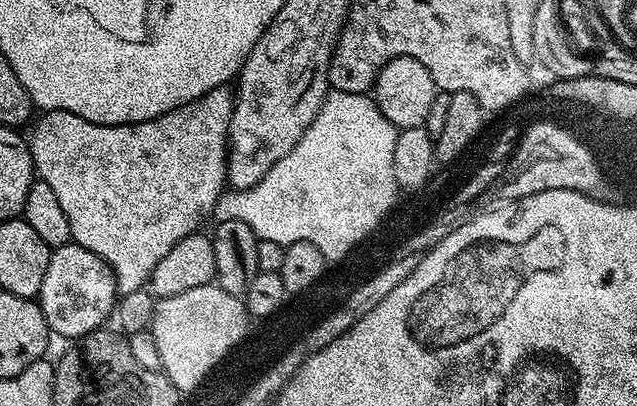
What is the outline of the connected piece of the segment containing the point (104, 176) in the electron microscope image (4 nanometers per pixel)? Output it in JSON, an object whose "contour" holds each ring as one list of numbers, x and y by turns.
{"contour":[[227,86,215,87,202,97,190,101,181,107,173,107,170,113,162,117,154,117,150,121,141,123,123,123,122,125,98,125,86,121,69,111,45,111,35,120,36,128,30,134,30,146,32,148,32,165,39,182,50,185,58,202,62,204,62,210,66,213,66,221,70,221,71,242,76,243,82,249,90,249,102,261,108,263,108,267,116,275,116,290,120,295,134,293,134,289,145,289,154,273,154,265,182,241,182,237,195,235,201,230,200,227,211,216,217,201,226,190,228,178,228,130,230,129,230,117,232,116,232,105,234,95]]}

